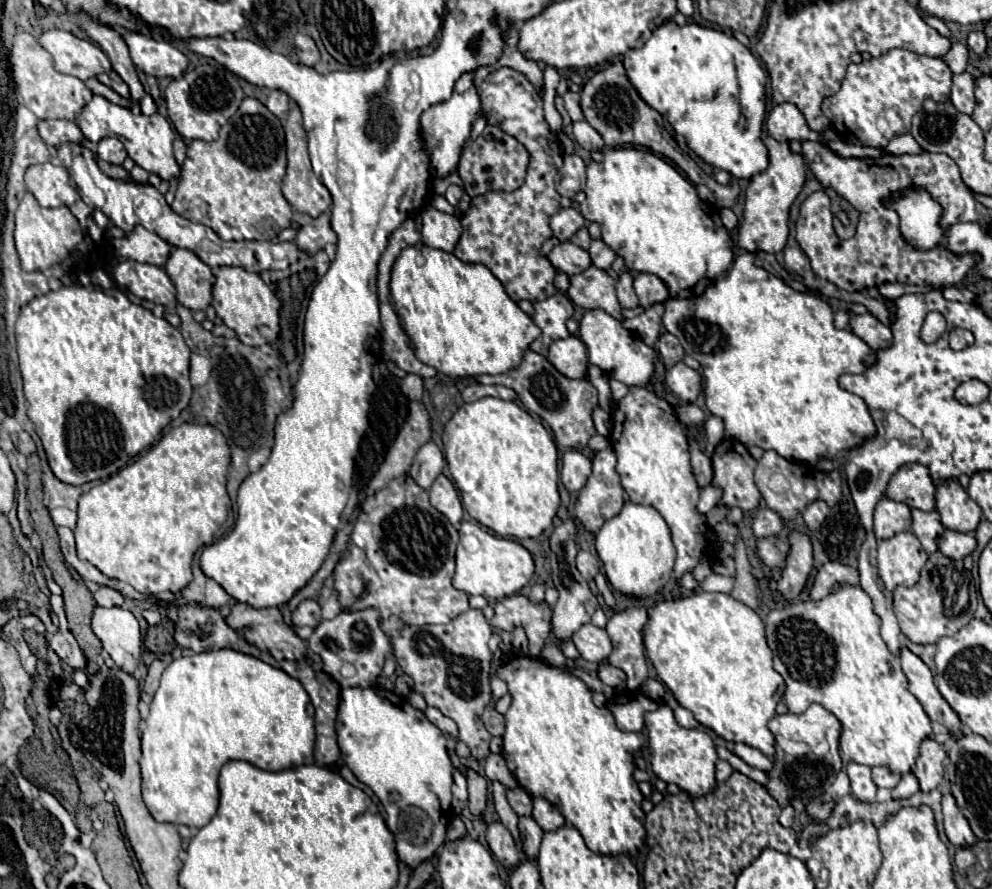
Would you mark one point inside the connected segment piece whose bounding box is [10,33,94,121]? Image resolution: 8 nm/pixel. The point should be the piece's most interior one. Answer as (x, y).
(51, 95)

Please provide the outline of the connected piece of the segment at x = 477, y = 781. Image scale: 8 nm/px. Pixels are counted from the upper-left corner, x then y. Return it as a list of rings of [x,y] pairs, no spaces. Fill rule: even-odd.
[[[449,751],[452,765],[462,771],[468,779],[468,807],[474,815],[480,815],[486,809],[486,799],[488,799],[488,787],[486,787],[486,779],[482,775],[478,775],[474,769],[466,767],[460,763],[460,758],[454,751]]]

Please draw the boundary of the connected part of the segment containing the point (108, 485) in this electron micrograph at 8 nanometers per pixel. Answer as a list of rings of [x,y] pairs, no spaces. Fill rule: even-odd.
[[[182,423],[180,427],[170,429],[168,433],[162,435],[162,439],[158,441],[158,445],[154,445],[152,449],[148,449],[136,461],[130,462],[124,469],[120,469],[116,475],[112,475],[112,477],[100,483],[100,485],[92,487],[88,493],[84,493],[78,499],[78,525],[74,529],[78,557],[90,561],[106,577],[112,577],[112,579],[118,579],[122,583],[128,583],[136,591],[140,591],[144,595],[158,595],[162,591],[180,593],[192,581],[190,565],[192,565],[192,557],[194,557],[196,549],[200,549],[200,545],[206,547],[206,545],[218,541],[226,533],[226,519],[228,519],[228,511],[230,511],[230,497],[226,493],[228,465],[230,465],[230,447],[228,447],[224,435],[220,435],[220,431],[216,431],[216,427],[212,427],[212,425],[198,425],[198,423]]]

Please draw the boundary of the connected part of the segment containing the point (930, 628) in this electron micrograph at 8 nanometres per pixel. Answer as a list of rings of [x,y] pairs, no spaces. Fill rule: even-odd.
[[[940,551],[932,553],[928,557],[928,563],[922,569],[922,579],[906,589],[900,587],[894,593],[894,601],[898,605],[898,601],[908,601],[910,605],[914,605],[914,619],[906,619],[906,615],[896,615],[900,621],[900,629],[902,633],[912,641],[912,643],[936,643],[938,639],[946,637],[946,635],[954,635],[956,631],[960,631],[964,625],[970,623],[970,619],[974,617],[976,611],[976,585],[972,579],[972,573],[962,565],[962,561],[954,561],[948,559],[946,555],[942,555]],[[934,579],[938,579],[938,585],[934,583]]]

